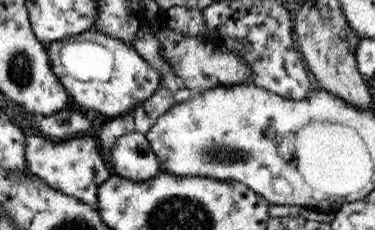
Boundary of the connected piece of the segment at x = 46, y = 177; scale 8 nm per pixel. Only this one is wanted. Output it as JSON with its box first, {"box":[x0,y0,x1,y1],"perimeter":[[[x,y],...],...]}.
{"box":[25,136,112,209],"perimeter":[[[25,136],[25,155],[31,175],[41,178],[46,186],[58,189],[59,192],[71,198],[77,198],[93,209],[95,209],[95,200],[97,200],[97,186],[112,174],[108,162],[99,153],[95,137],[73,138],[67,142],[62,140],[60,144],[57,144],[43,136]]]}

